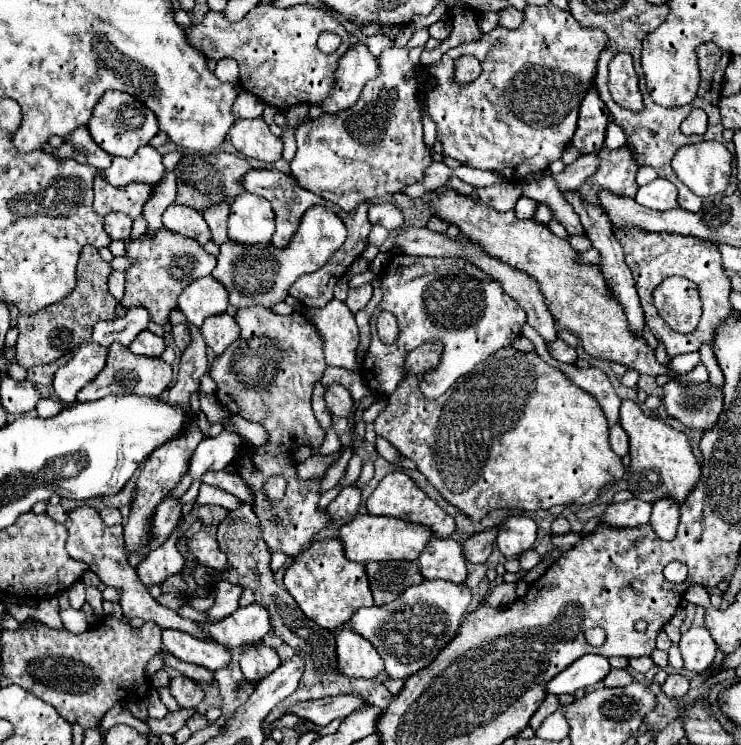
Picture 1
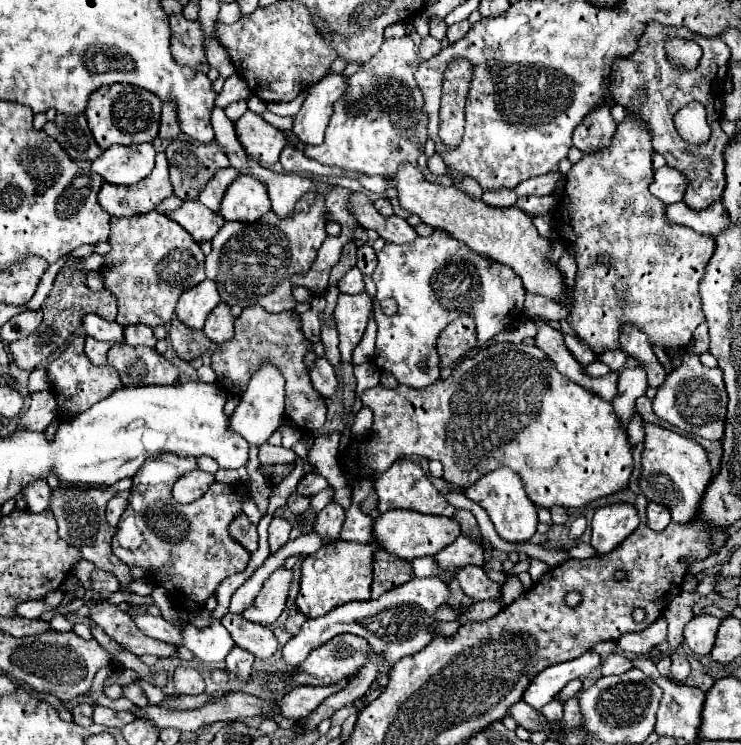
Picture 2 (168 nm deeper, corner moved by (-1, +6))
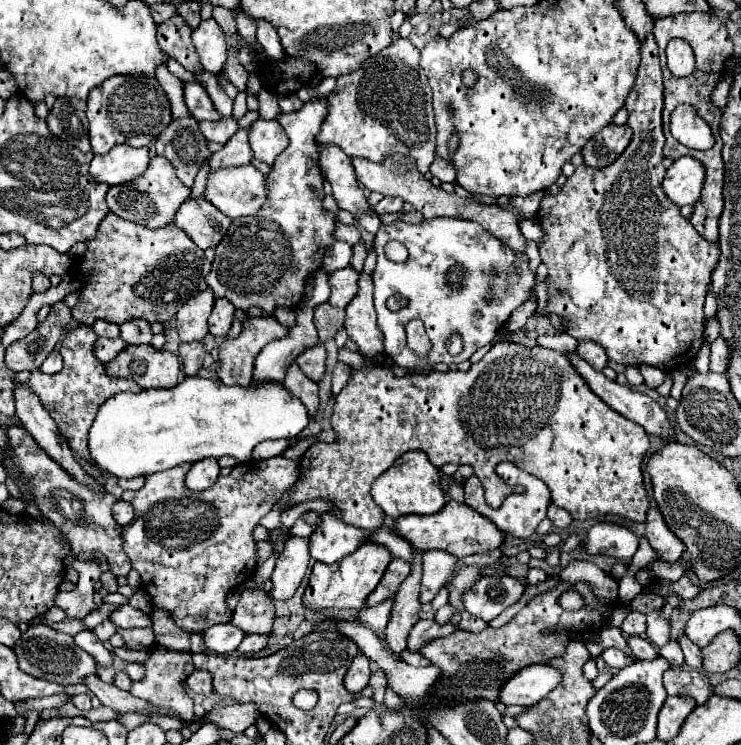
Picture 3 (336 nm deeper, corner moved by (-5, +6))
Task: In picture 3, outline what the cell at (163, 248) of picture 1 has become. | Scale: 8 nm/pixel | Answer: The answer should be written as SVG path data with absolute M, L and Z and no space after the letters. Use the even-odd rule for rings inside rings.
M108 212L106 218L98 226L98 234L86 242L84 254L76 258L72 276L76 282L80 282L78 290L78 302L72 308L72 316L82 322L82 324L94 324L98 318L100 320L110 320L114 324L122 324L126 320L134 318L144 318L146 322L170 322L178 308L186 304L194 294L200 294L206 290L206 274L210 272L210 262L204 258L204 252L198 250L198 246L174 224L150 230L146 226L128 222L118 218L116 214Z

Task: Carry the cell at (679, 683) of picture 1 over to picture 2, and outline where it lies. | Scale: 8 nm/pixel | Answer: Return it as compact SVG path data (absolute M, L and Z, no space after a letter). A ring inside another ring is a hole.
M672 654L672 668L670 668L670 678L674 682L684 682L690 676L690 664L684 656L680 654Z

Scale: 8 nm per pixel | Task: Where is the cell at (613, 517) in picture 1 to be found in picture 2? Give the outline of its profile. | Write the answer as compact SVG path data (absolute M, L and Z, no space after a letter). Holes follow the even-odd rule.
M618 502L618 504L608 504L598 508L594 512L592 522L594 524L592 524L590 544L598 554L608 554L638 528L640 516L634 504Z

